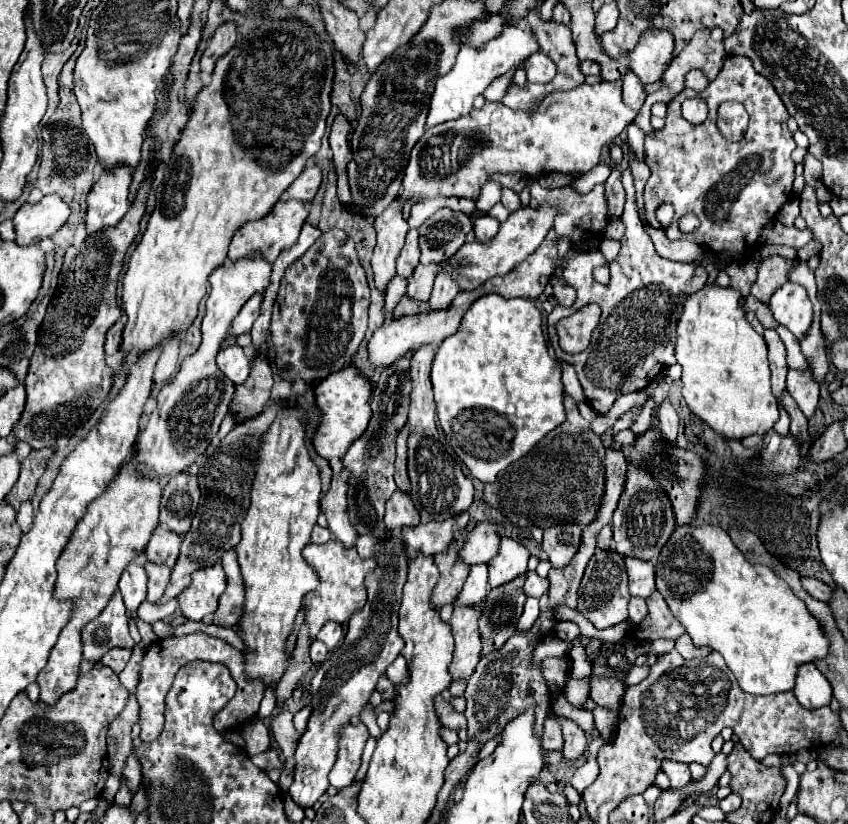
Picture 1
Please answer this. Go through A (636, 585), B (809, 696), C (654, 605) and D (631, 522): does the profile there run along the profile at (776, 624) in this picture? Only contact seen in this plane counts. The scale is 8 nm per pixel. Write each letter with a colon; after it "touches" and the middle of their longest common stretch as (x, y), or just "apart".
A: touches (654, 576)
B: touches (796, 671)
C: touches (671, 611)
D: touches (665, 543)

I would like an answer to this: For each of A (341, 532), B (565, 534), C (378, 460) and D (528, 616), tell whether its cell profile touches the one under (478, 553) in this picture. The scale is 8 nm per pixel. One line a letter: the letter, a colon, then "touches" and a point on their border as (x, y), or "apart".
A: apart
B: apart
C: apart
D: apart

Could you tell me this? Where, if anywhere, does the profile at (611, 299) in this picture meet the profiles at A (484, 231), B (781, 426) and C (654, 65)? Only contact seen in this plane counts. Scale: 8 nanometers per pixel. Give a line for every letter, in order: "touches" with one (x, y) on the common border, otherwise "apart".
A: apart
B: apart
C: apart

